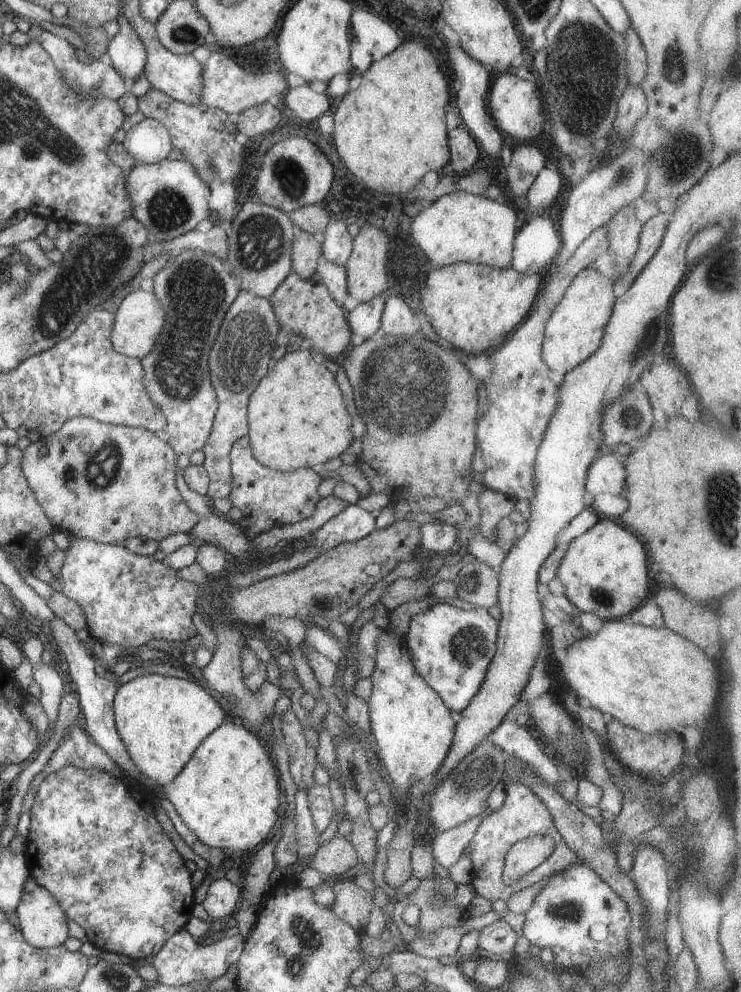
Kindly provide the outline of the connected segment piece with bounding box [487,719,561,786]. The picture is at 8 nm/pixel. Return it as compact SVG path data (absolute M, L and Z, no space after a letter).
M503 720L502 724L487 736L487 739L500 746L506 754L522 760L548 784L558 784L560 763L546 750L542 741L536 740L530 733L530 726L523 727L516 721Z

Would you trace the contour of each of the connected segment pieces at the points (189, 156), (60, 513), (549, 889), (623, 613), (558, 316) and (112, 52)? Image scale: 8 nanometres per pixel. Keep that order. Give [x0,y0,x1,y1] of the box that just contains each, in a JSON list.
[[137,88,244,186],[22,417,200,545],[523,861,635,971],[557,518,649,621],[542,269,615,374],[107,14,147,83]]

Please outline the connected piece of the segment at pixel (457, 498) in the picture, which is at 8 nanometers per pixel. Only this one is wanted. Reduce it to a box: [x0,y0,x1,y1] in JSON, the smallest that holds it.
[346,334,480,518]

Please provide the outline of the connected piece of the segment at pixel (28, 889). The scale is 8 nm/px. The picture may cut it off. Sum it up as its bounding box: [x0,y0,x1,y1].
[16,877,70,950]

